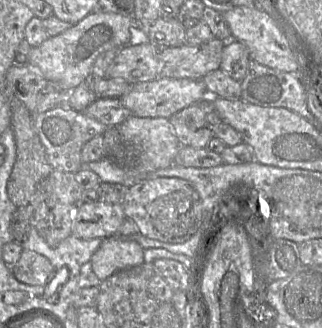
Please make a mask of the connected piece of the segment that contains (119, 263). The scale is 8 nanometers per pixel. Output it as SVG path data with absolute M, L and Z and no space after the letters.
M112 236L103 239L89 262L95 275L104 281L118 271L144 263L144 249L135 241Z

